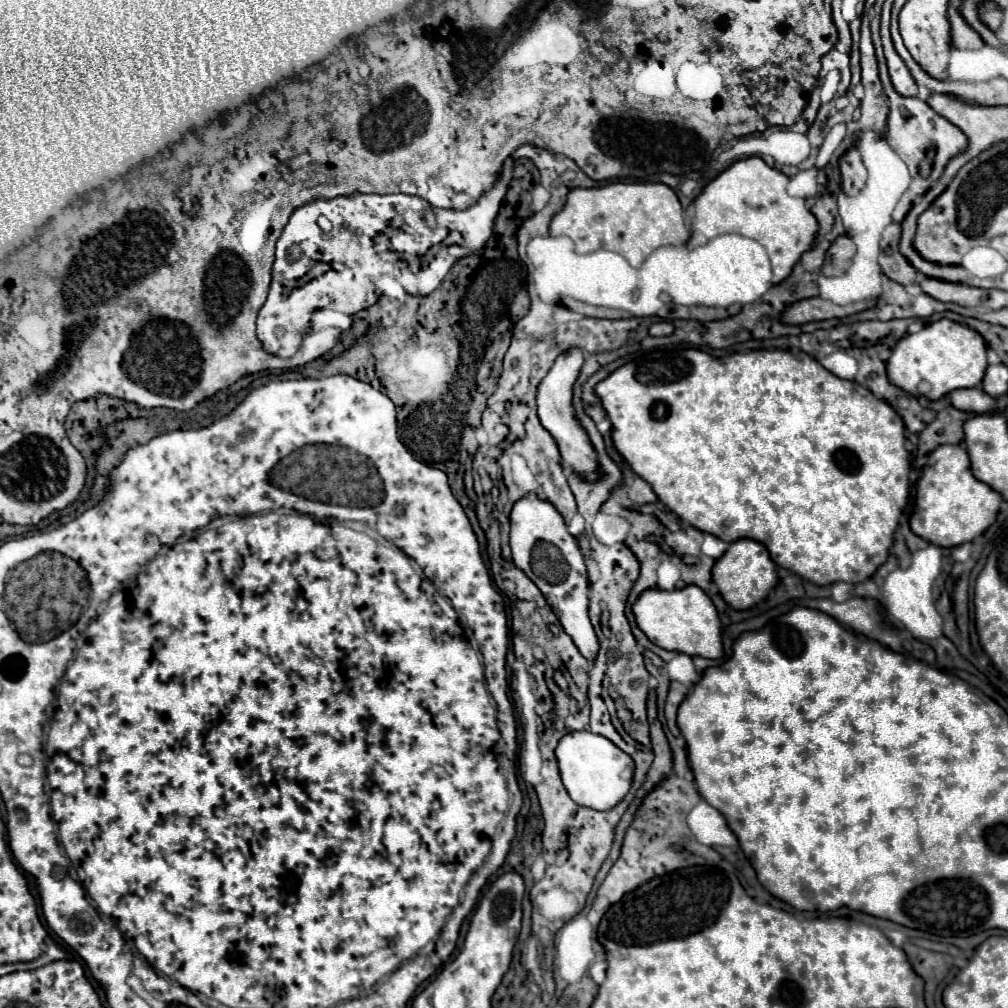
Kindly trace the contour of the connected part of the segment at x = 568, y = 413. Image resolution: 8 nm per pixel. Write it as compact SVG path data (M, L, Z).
M569 349L559 355L551 371L539 383L537 391L537 413L541 425L551 433L559 447L561 467L565 471L579 471L579 475L587 475L587 479L595 479L595 467L599 467L599 459L595 459L595 447L591 447L591 439L587 439L587 431L579 427L579 419L575 419L573 409L573 383L579 377L579 371L585 363L585 357L579 349Z

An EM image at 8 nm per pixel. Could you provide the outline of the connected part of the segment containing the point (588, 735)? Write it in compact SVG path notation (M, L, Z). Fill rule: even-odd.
M591 731L569 733L559 741L555 755L561 771L561 781L571 799L581 807L593 811L609 811L619 805L631 789L635 775L633 759L601 735L595 735Z

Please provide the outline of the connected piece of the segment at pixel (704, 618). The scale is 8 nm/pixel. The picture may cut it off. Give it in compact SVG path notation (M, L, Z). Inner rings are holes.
M689 585L685 589L663 591L663 589L647 589L637 603L633 605L635 619L639 629L659 647L667 651L679 651L691 657L705 659L721 659L723 643L721 643L721 621L711 599L697 585Z

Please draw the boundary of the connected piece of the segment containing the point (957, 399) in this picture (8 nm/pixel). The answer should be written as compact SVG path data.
M977 387L951 391L951 405L967 413L991 413L997 409L997 401Z

